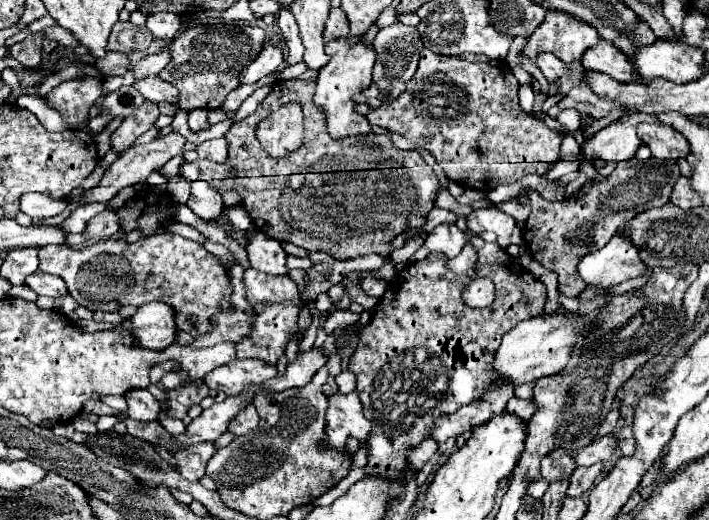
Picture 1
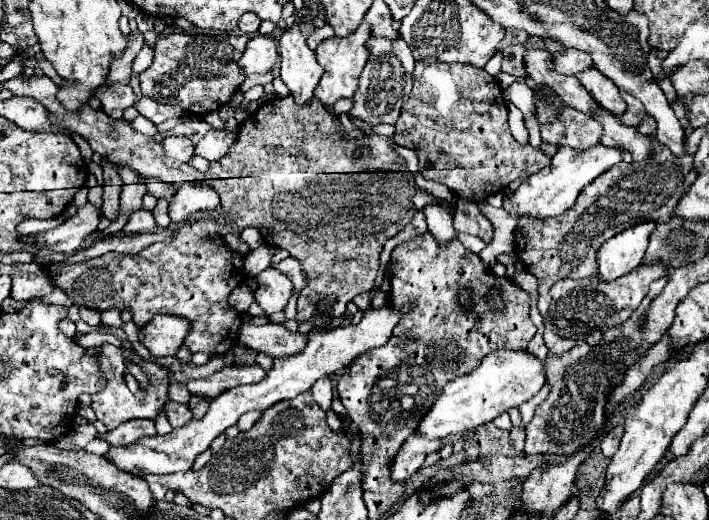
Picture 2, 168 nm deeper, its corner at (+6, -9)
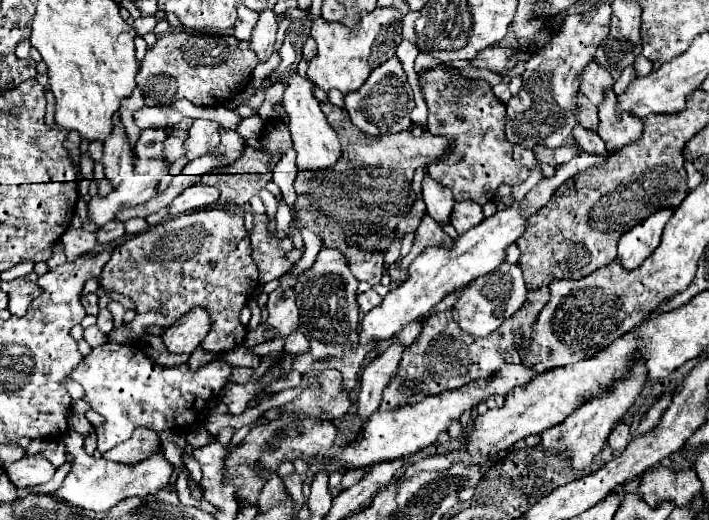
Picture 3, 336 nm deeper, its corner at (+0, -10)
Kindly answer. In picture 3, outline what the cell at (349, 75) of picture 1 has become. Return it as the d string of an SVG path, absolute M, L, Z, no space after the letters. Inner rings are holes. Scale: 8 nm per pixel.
M375 8L373 12L365 12L355 28L327 22L325 18L313 20L309 34L317 42L317 56L309 62L307 76L325 92L331 88L337 88L341 94L355 92L355 88L363 86L373 68L395 56L395 48L401 42L401 28L403 16L397 8Z

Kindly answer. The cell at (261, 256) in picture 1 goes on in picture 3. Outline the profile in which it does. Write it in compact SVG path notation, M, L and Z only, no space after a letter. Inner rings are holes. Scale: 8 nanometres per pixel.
M277 288L269 294L267 302L269 318L265 326L249 328L243 340L245 346L255 346L261 342L269 342L273 338L287 338L291 332L299 328L299 308L295 304L295 292Z

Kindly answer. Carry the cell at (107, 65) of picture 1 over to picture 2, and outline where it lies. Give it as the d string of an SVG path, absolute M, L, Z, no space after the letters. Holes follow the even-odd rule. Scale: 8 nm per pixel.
M145 45L133 61L133 75L141 75L151 65L151 59L153 59L153 49Z

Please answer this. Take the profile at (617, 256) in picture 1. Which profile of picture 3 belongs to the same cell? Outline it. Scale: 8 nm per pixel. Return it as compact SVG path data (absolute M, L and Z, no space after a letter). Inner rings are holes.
M663 208L663 212L651 214L647 220L643 220L643 224L637 224L635 228L631 228L631 232L627 232L627 236L619 238L617 258L623 264L623 268L633 270L647 256L651 256L651 252L661 242L663 226L671 218L671 214L673 214L673 208Z

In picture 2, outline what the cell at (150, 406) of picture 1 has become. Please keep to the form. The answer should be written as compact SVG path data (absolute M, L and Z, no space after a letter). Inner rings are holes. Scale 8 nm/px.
M131 419L121 423L115 431L107 431L103 437L109 441L109 445L129 445L135 443L141 437L155 435L155 423L151 419Z

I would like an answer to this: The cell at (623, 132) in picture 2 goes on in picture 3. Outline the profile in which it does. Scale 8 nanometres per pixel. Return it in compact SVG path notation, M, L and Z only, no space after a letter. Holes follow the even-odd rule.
M577 92L577 110L575 110L575 118L581 126L585 128L591 128L591 130L597 130L597 106L591 104L587 100L587 96L583 96L581 92Z

